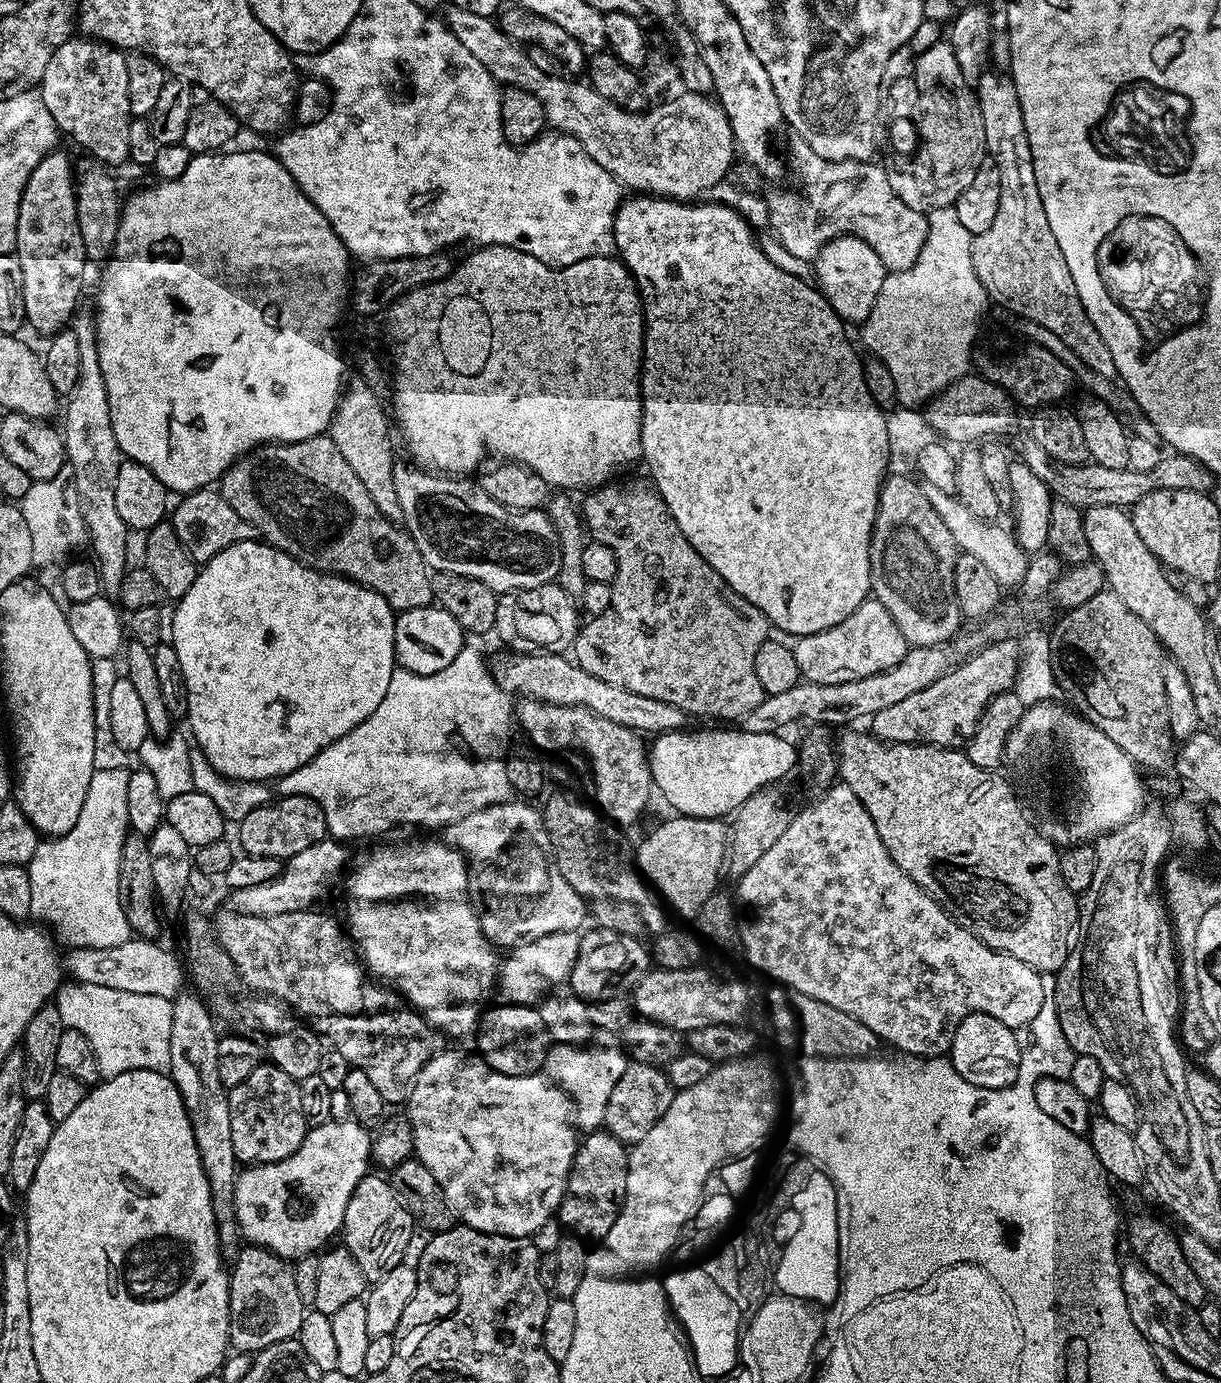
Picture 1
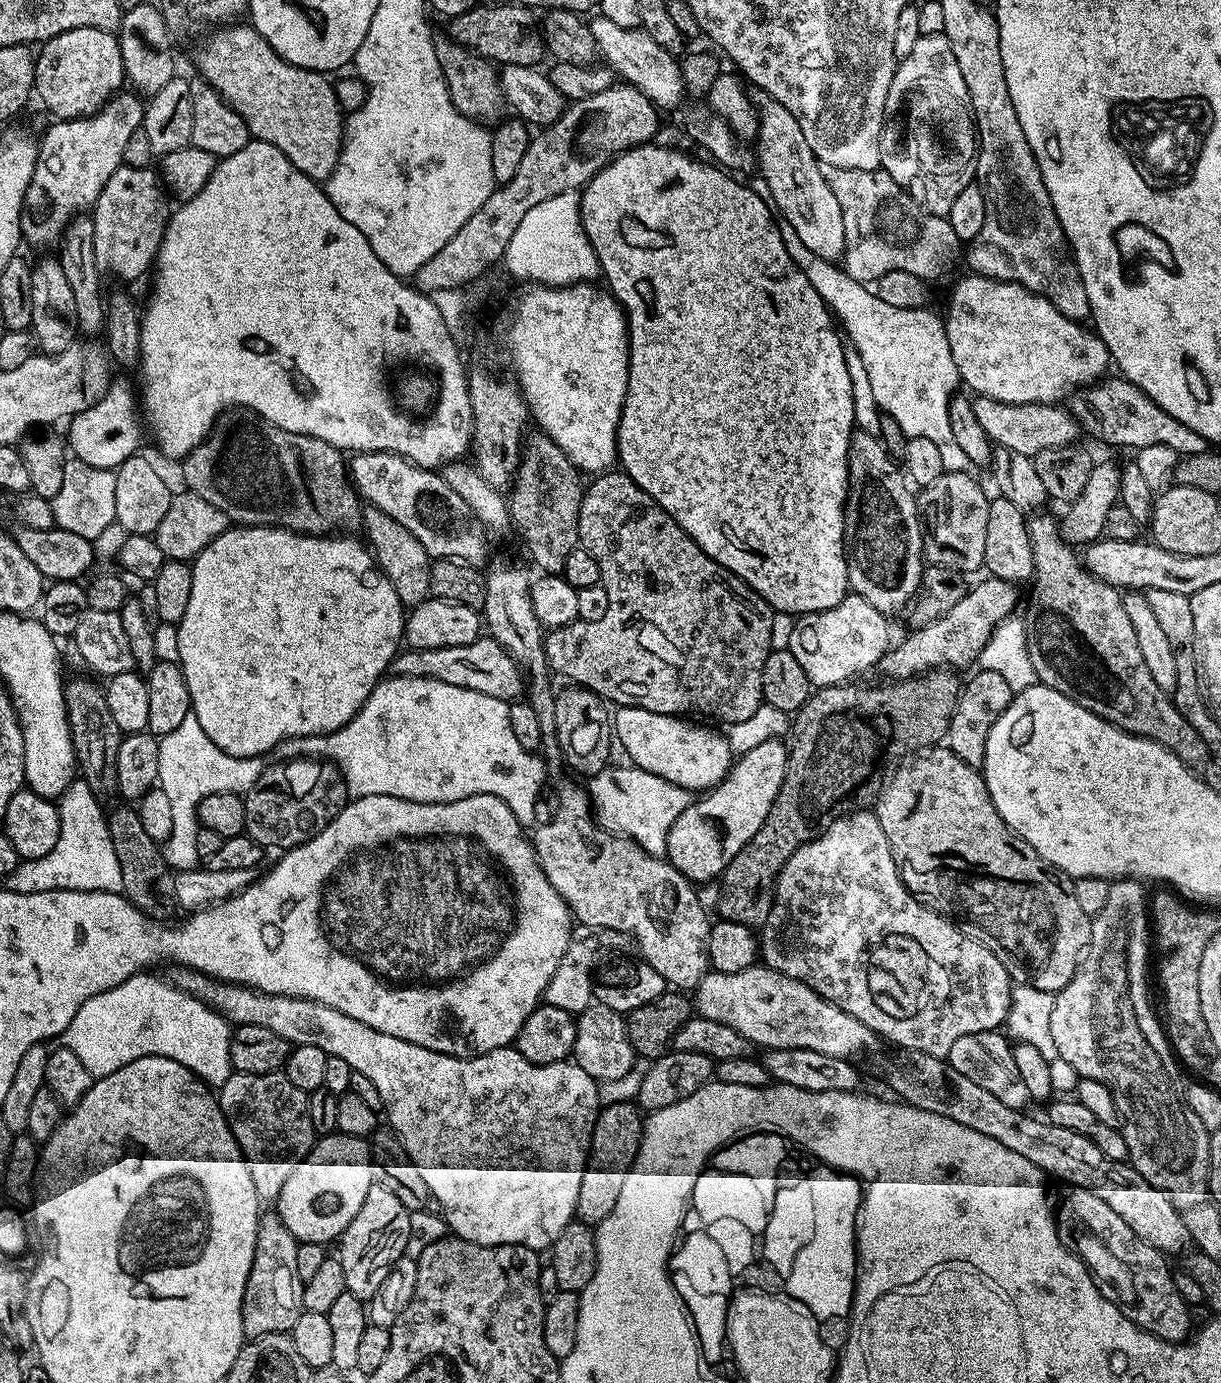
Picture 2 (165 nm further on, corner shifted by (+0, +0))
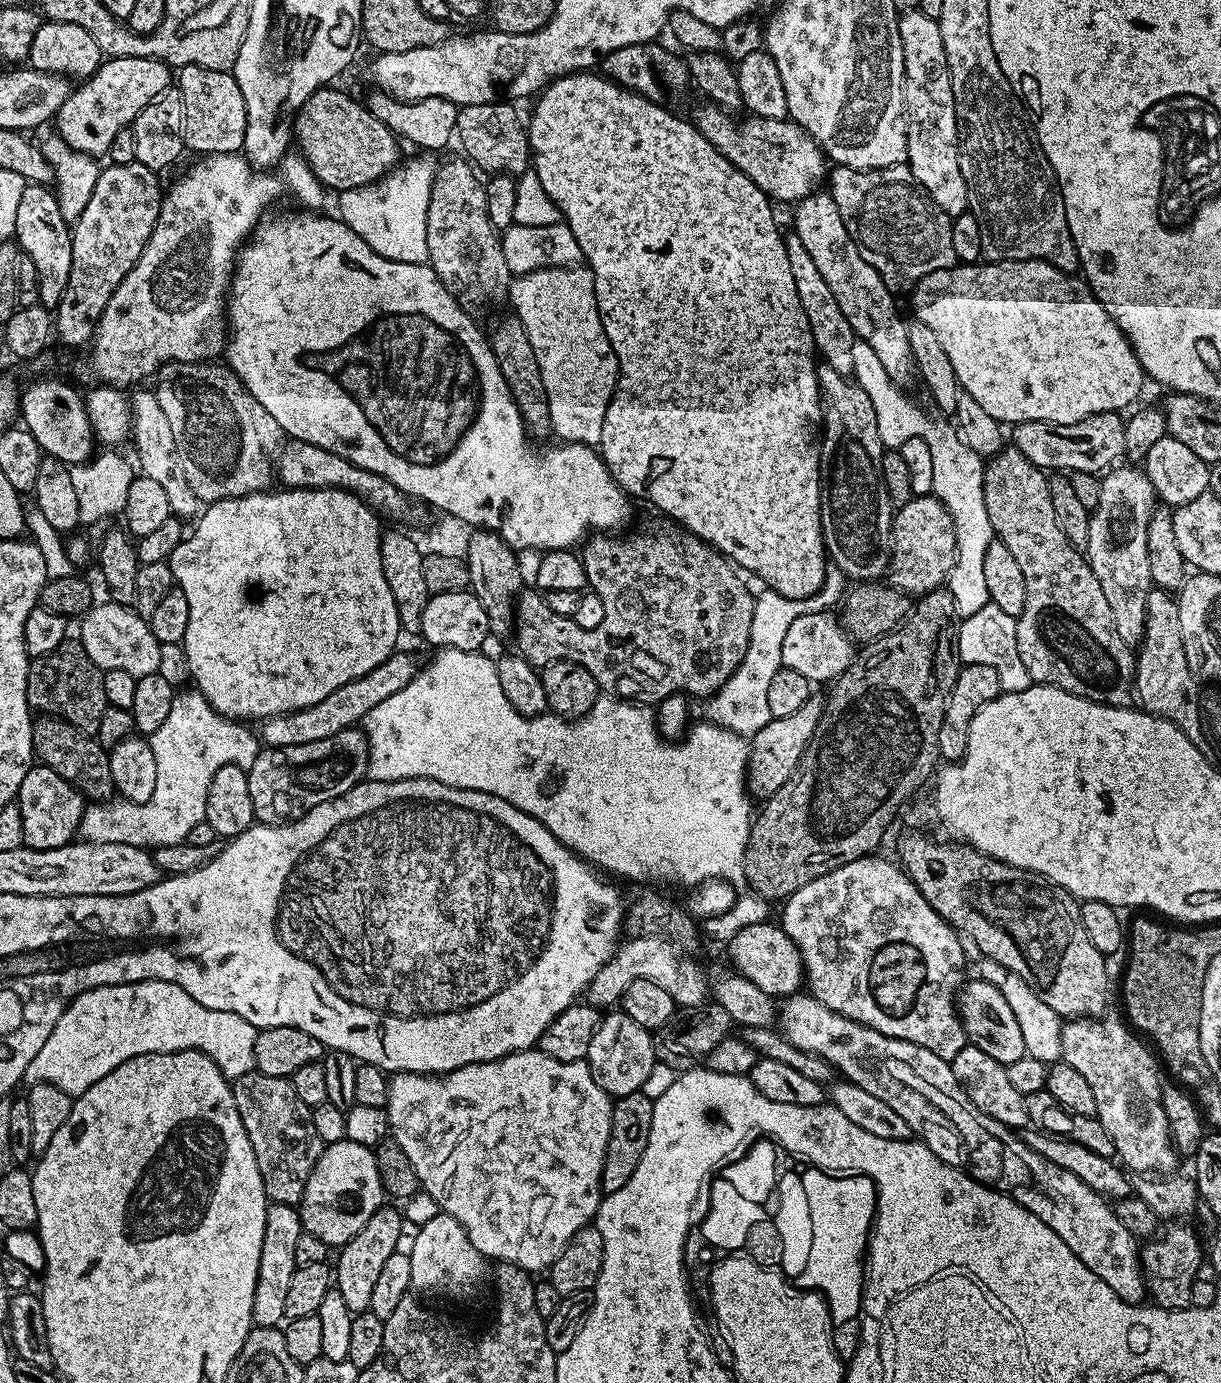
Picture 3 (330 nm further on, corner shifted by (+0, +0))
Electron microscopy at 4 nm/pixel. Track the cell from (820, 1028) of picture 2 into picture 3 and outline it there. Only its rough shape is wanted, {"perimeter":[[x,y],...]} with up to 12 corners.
{"perimeter":[[822,1006],[778,1028],[942,1162],[1042,1218],[1118,1298],[1141,1249],[1105,1197],[962,1090],[949,1061]]}

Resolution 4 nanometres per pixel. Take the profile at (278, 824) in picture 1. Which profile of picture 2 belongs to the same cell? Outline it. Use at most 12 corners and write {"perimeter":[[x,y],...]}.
{"perimeter":[[288,758],[244,796],[266,850],[320,833],[350,799],[332,761]]}

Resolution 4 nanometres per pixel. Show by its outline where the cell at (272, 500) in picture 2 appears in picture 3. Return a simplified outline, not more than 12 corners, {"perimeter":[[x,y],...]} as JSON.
{"perimeter":[[231,368],[154,376],[190,490],[266,492],[286,439]]}

